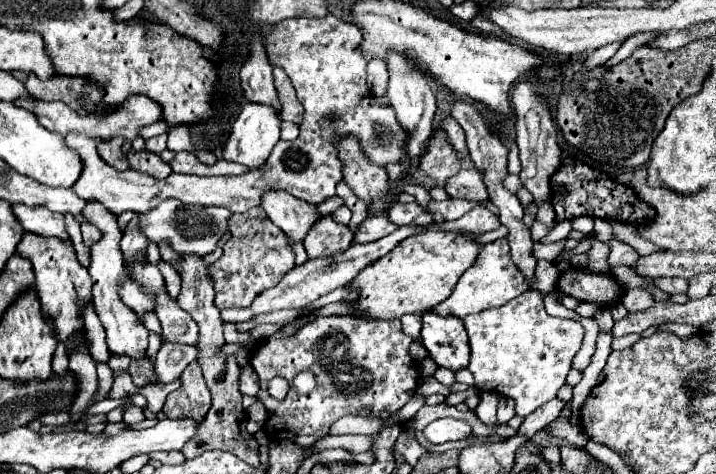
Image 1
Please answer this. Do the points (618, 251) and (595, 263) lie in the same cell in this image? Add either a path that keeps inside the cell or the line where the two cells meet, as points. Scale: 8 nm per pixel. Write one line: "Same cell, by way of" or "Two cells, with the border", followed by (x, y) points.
Two cells, with the border (607, 243), (607, 245), (609, 245), (609, 255), (607, 255), (607, 263), (609, 263), (609, 267), (612, 268)

